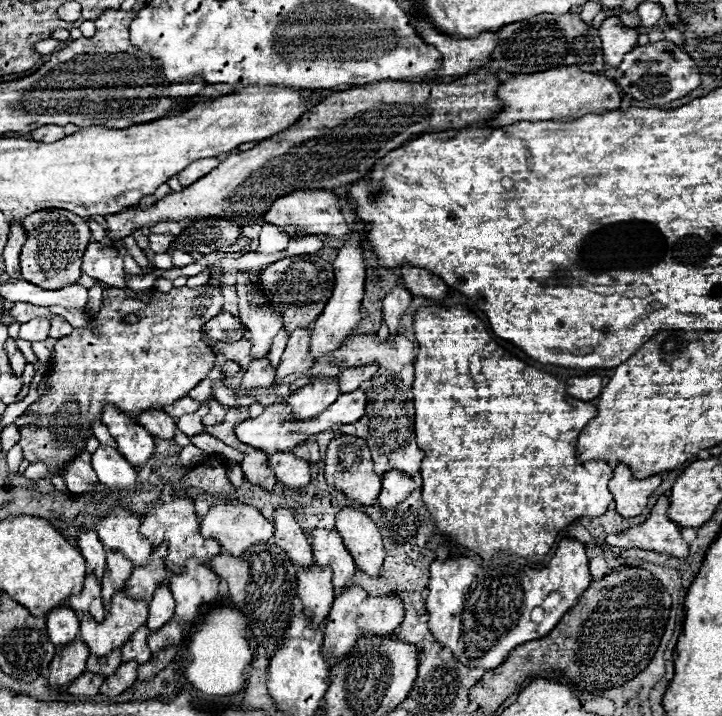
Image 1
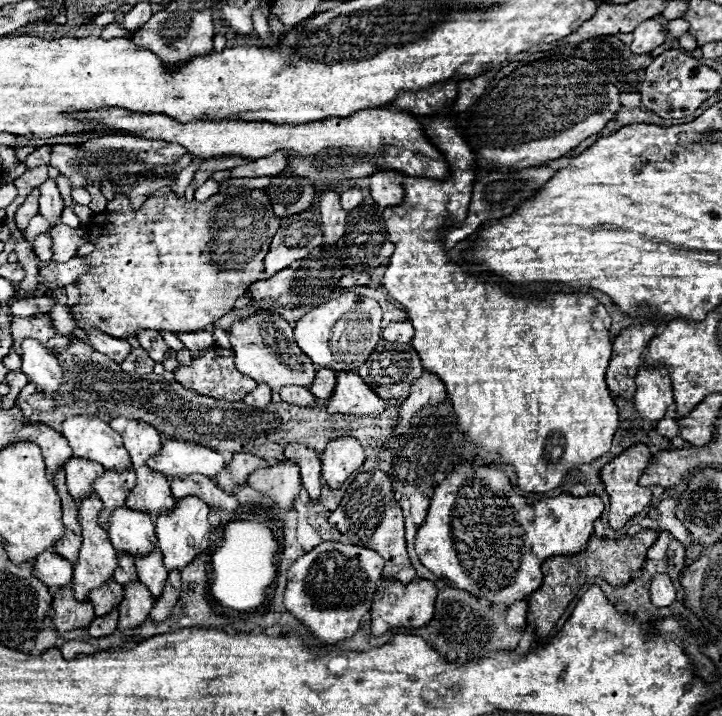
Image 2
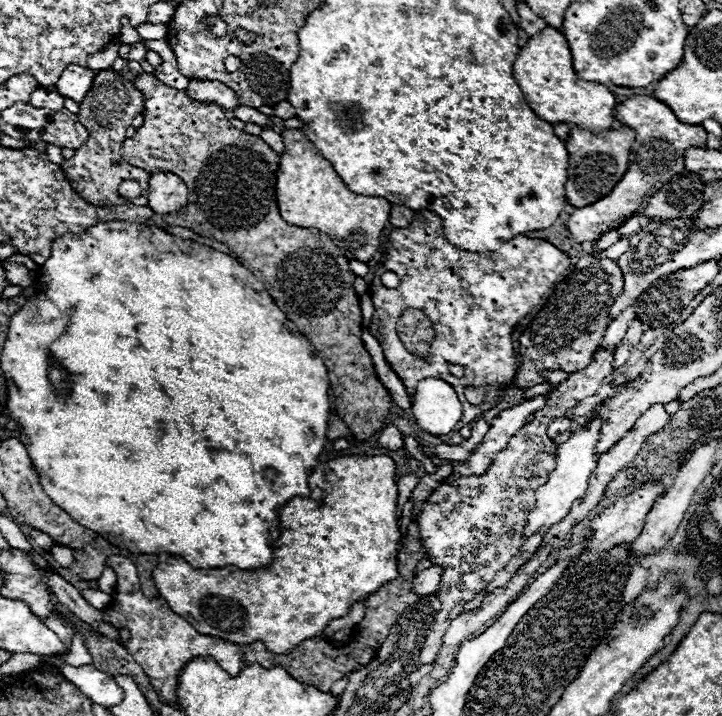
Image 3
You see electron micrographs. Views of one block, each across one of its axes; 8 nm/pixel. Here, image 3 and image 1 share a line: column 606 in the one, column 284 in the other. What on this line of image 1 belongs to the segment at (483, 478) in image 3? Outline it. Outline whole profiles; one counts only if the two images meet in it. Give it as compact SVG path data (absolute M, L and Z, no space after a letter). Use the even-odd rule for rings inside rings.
M310 328L294 330L286 344L286 352L282 354L282 360L278 364L276 382L284 380L290 374L308 372L312 364L314 364L314 358L310 356Z

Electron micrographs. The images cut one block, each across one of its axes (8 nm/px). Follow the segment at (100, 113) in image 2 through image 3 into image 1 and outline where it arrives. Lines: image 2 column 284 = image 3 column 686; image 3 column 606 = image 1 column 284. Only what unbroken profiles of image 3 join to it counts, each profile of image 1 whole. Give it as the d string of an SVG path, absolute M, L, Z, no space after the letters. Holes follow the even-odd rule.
M326 188L320 190L298 190L290 192L286 196L280 196L270 210L264 214L264 220L268 224L276 224L284 228L284 232L290 234L290 238L302 238L310 234L328 234L342 238L348 234L348 224L342 218L342 206L336 192L326 192Z

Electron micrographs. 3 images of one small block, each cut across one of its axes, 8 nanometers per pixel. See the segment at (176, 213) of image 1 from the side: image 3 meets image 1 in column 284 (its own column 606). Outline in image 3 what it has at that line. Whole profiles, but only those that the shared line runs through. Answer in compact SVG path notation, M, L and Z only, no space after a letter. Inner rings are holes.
M578 126L570 128L570 134L566 138L566 150L568 150L566 198L572 206L582 208L594 204L620 182L620 178L628 170L628 162L630 162L628 154L634 138L636 132L628 126L620 126L618 130L602 130L602 132L590 132Z

